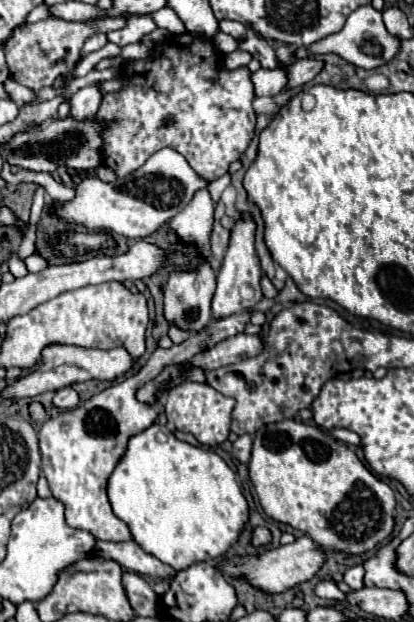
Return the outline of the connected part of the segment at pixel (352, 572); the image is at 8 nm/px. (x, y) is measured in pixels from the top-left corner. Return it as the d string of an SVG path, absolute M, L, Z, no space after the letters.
M355 564L355 566L347 568L345 574L343 574L343 582L349 584L353 590L363 588L363 566L361 564Z

